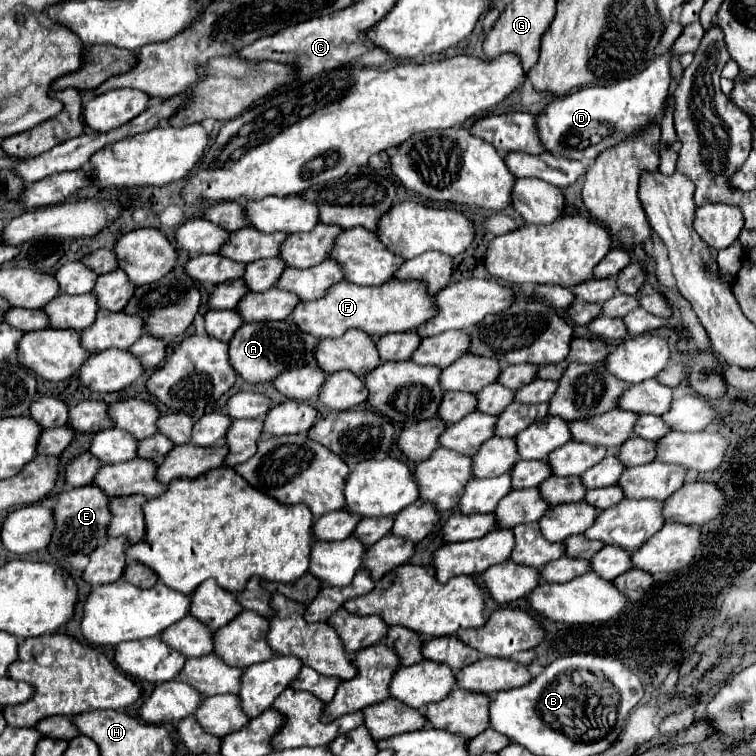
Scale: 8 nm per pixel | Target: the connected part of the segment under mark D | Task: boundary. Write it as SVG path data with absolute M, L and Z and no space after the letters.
M662 54L650 62L640 74L612 86L588 86L562 98L554 98L536 118L536 130L546 152L568 160L596 158L602 150L616 146L632 136L638 128L654 122L666 108L670 76L670 54Z

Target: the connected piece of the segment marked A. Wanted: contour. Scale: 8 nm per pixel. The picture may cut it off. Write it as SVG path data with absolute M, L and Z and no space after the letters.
M292 320L264 324L252 322L244 324L230 340L230 364L246 382L274 382L276 376L280 376L284 370L316 364L314 350L318 342L318 338L304 334L304 330L300 330Z

